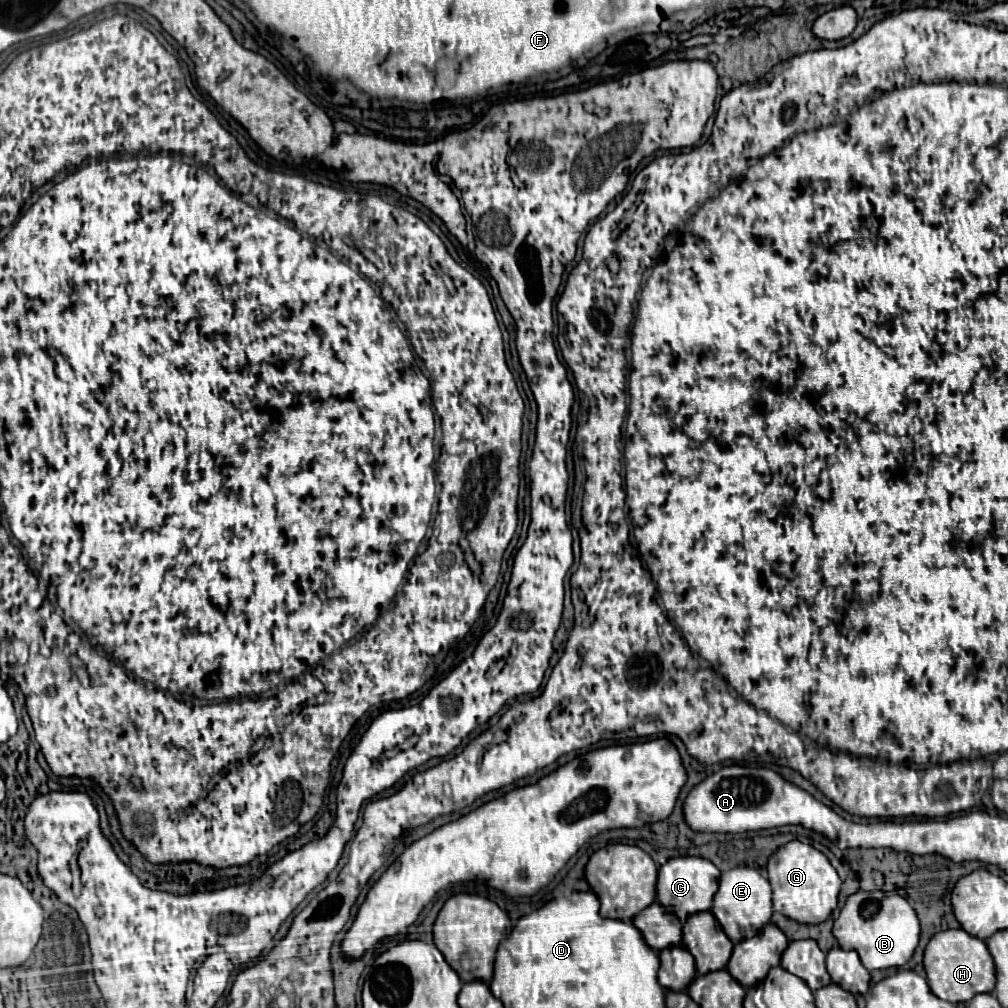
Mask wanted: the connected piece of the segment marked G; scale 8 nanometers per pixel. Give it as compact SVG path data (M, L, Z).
M789 842L781 846L767 864L769 882L773 888L773 910L785 914L787 918L801 924L819 924L829 918L829 914L837 908L837 896L841 888L841 880L835 868L829 864L825 854L815 850L811 844Z

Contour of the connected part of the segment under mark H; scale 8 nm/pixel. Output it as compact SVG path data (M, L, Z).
M945 930L935 934L925 948L923 966L931 992L941 1000L959 1004L969 1002L975 994L995 990L995 966L987 944L979 938L969 936L965 930Z

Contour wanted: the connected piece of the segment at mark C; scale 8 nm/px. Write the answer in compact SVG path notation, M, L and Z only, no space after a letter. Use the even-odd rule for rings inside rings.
M695 856L671 858L659 868L657 902L665 908L665 912L673 912L681 922L685 922L687 916L711 908L713 894L717 892L719 874L721 872L705 858L695 858Z

